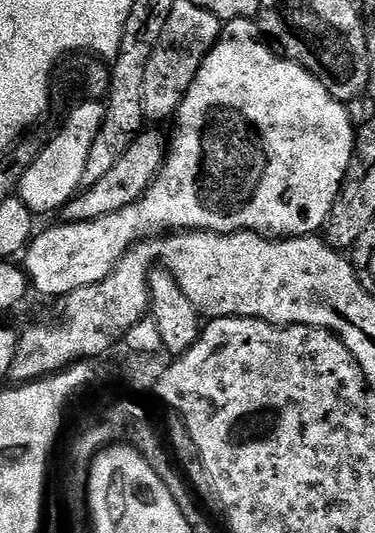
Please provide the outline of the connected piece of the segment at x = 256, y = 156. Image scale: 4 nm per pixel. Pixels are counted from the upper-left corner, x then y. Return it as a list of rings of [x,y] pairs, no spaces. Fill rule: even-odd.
[[[251,19],[229,20],[223,25],[220,43],[213,46],[210,54],[206,54],[186,98],[182,98],[182,102],[178,106],[174,123],[171,125],[173,128],[172,136],[170,132],[168,155],[164,158],[164,164],[160,167],[156,181],[148,187],[142,198],[138,198],[138,202],[134,202],[114,214],[106,214],[106,218],[98,218],[90,222],[78,222],[77,224],[60,222],[57,228],[48,228],[41,236],[39,233],[29,243],[22,256],[22,267],[28,274],[29,285],[35,291],[37,288],[44,296],[63,298],[82,286],[102,282],[102,278],[109,276],[116,269],[121,258],[141,240],[159,238],[165,234],[256,232],[259,236],[269,238],[291,238],[294,236],[315,236],[327,225],[334,202],[340,196],[341,187],[348,178],[348,167],[352,165],[352,151],[356,149],[356,128],[354,123],[352,124],[352,116],[344,109],[347,108],[345,101],[336,100],[330,94],[330,90],[326,90],[326,86],[322,86],[322,82],[318,82],[318,78],[314,78],[314,74],[307,72],[295,60],[289,60],[283,55],[277,54],[267,43],[264,43],[265,45],[259,44],[259,40],[262,40],[262,33]]]

